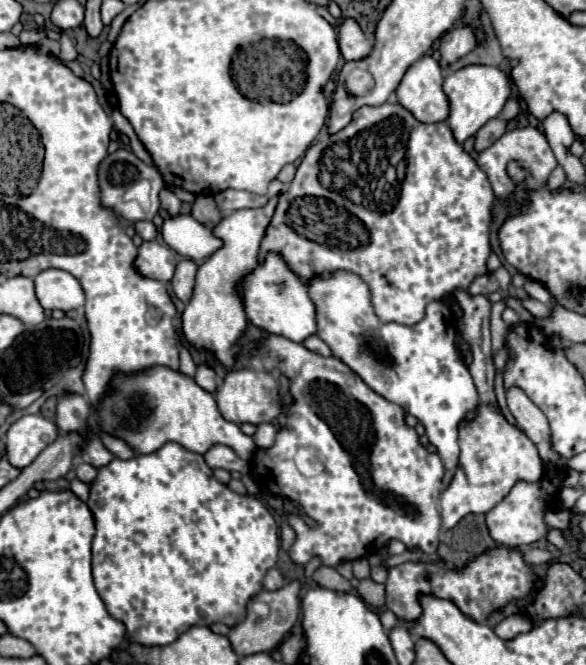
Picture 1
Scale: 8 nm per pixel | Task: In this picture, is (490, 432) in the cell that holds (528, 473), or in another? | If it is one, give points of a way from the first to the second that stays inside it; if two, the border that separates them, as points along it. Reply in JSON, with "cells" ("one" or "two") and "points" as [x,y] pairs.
{"cells":"one","points":[[520,469],[502,457]]}

